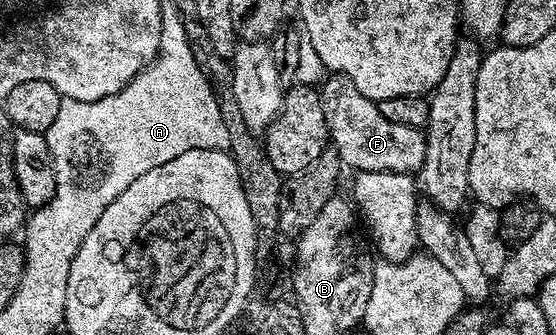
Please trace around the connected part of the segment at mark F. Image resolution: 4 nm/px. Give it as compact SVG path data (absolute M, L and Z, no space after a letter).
M332 73L321 85L323 95L323 107L325 108L325 120L330 145L335 146L340 154L340 160L344 167L352 166L352 171L362 172L393 172L394 174L414 175L423 169L425 152L427 148L427 135L423 130L409 128L405 124L393 124L393 120L385 120L379 111L379 103L371 98L366 98L359 89L344 74Z

